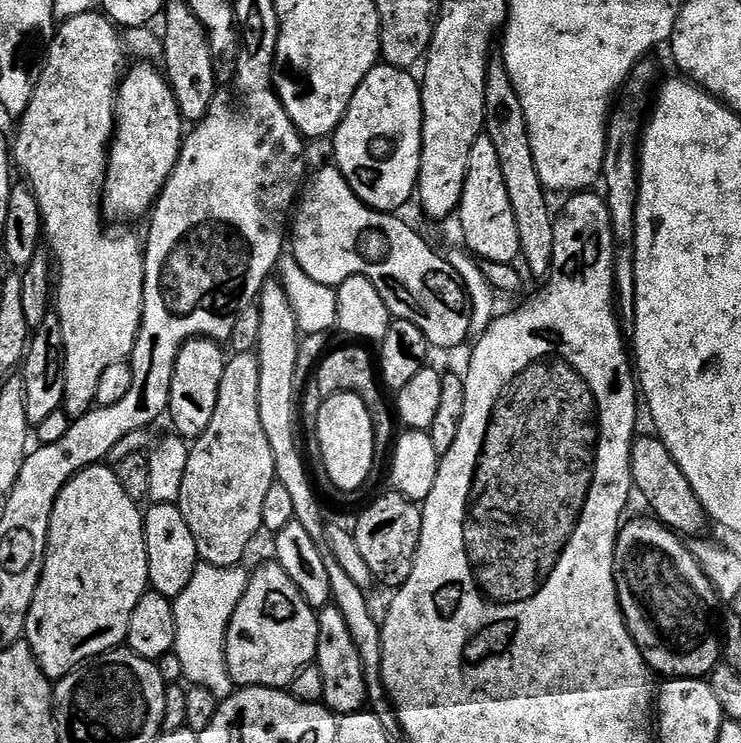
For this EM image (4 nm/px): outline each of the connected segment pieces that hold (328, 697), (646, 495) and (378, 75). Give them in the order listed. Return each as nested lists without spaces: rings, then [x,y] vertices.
[[[334,606],[319,609],[316,617],[318,622],[318,642],[314,666],[320,672],[322,682],[322,703],[329,712],[337,717],[349,716],[361,711],[368,704],[368,687],[364,677],[364,667],[360,655],[350,638],[350,630],[346,620]]]
[[[649,434],[641,440],[640,437],[633,439],[630,470],[635,491],[637,493],[640,491],[641,498],[652,507],[651,515],[664,527],[672,529],[681,537],[690,536],[689,538],[692,538],[702,533],[700,531],[704,528],[704,520],[706,521],[704,508],[694,494],[686,474],[682,474],[678,462],[674,462],[674,458],[659,438]]]
[[[383,62],[377,63],[375,68],[370,69],[366,74],[366,78],[356,88],[356,93],[352,95],[351,100],[348,101],[348,108],[344,111],[344,116],[340,119],[340,124],[337,125],[336,131],[330,137],[332,143],[332,156],[334,159],[334,166],[342,174],[342,178],[346,178],[346,182],[350,186],[350,190],[354,190],[361,202],[367,208],[374,208],[378,212],[395,213],[396,208],[400,208],[408,199],[413,199],[416,190],[416,181],[420,178],[420,155],[422,154],[422,106],[420,105],[420,86],[417,77],[411,71],[403,68],[396,68],[392,64],[385,64]]]

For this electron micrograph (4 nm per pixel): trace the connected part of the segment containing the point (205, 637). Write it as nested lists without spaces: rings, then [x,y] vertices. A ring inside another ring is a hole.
[[[197,563],[188,585],[180,594],[172,600],[174,610],[174,626],[176,627],[176,647],[174,652],[181,662],[183,679],[189,685],[197,684],[214,694],[217,701],[223,702],[230,695],[230,681],[228,679],[228,667],[224,657],[224,639],[230,618],[246,586],[248,585],[249,573],[243,572],[243,567],[219,568],[213,564]]]

